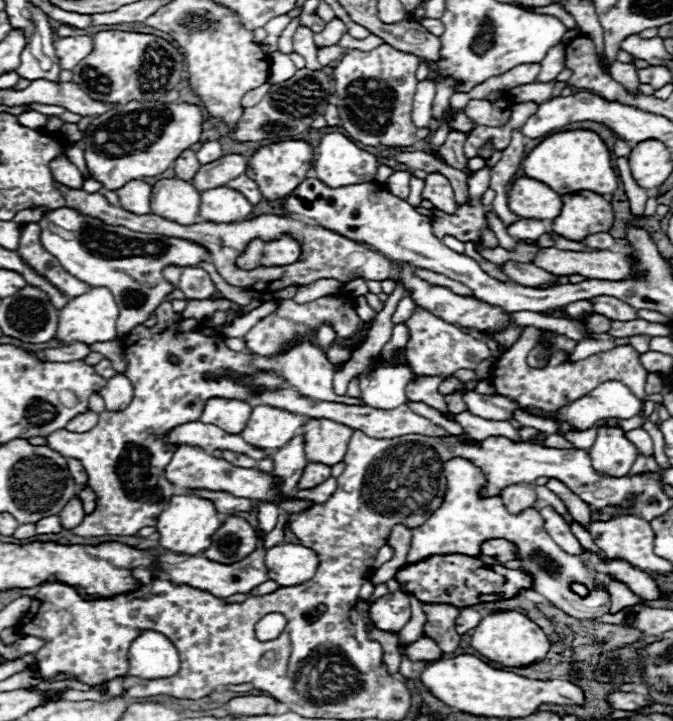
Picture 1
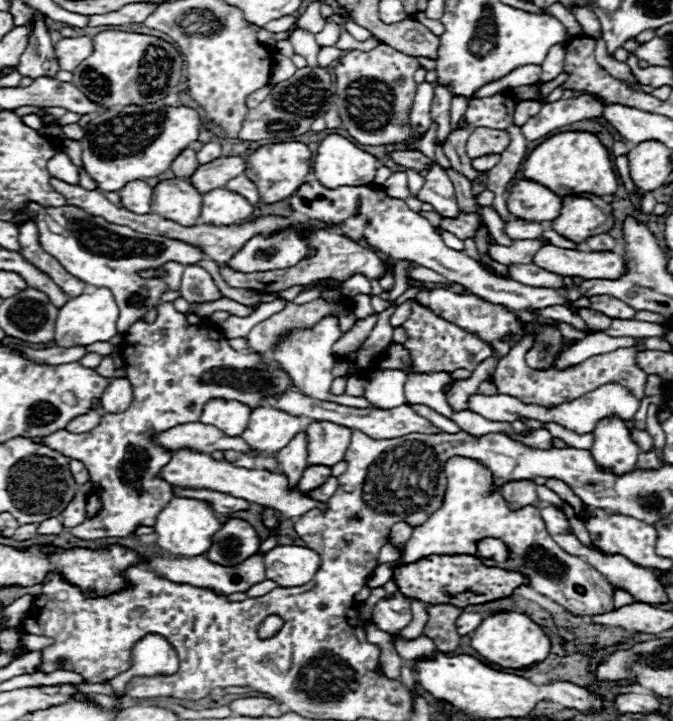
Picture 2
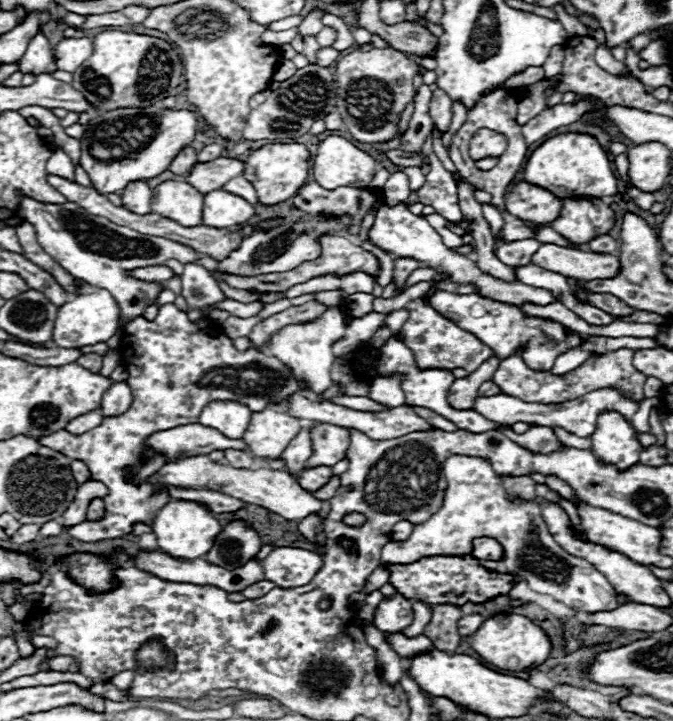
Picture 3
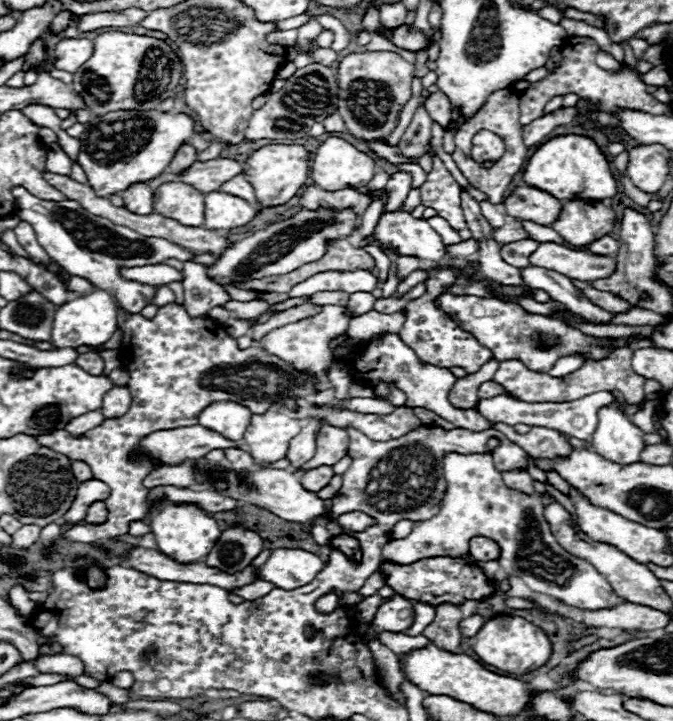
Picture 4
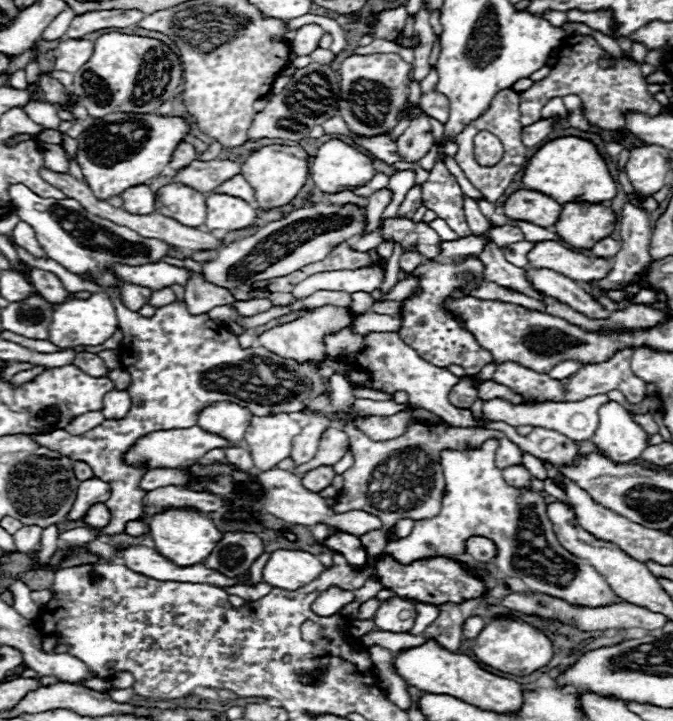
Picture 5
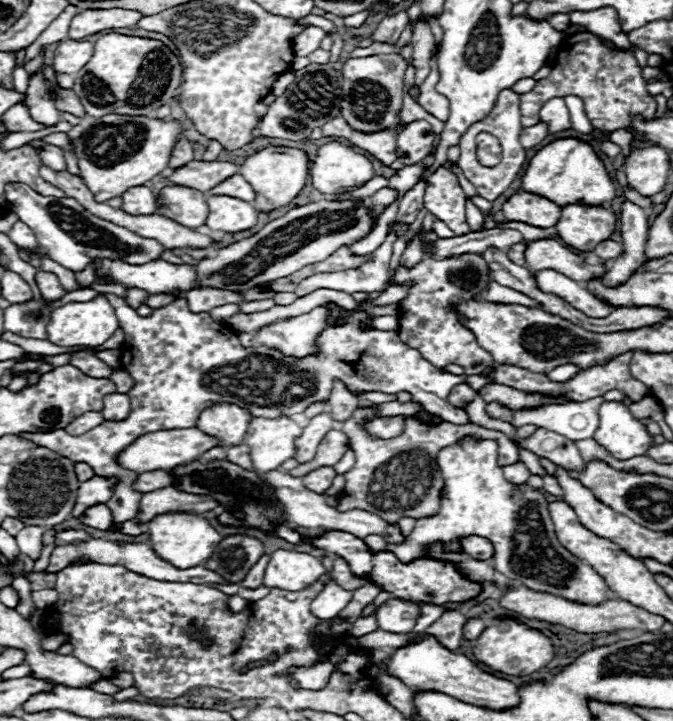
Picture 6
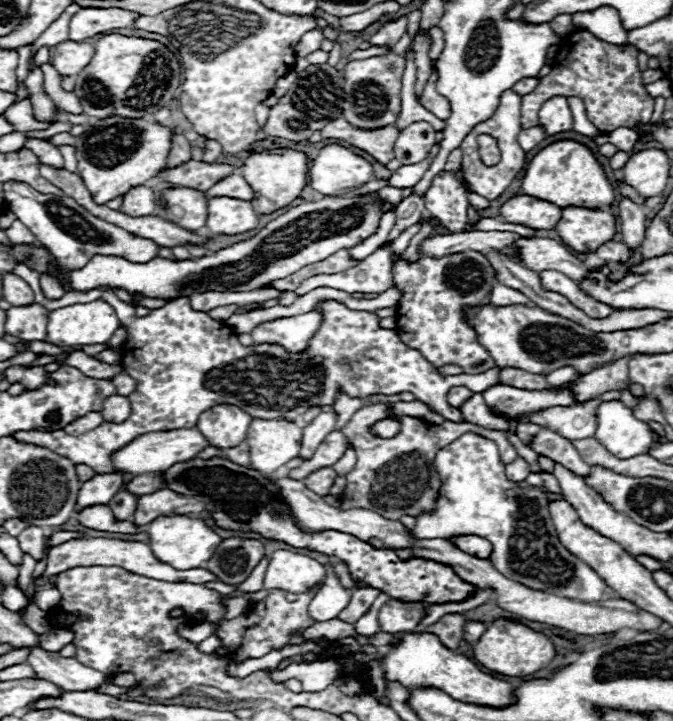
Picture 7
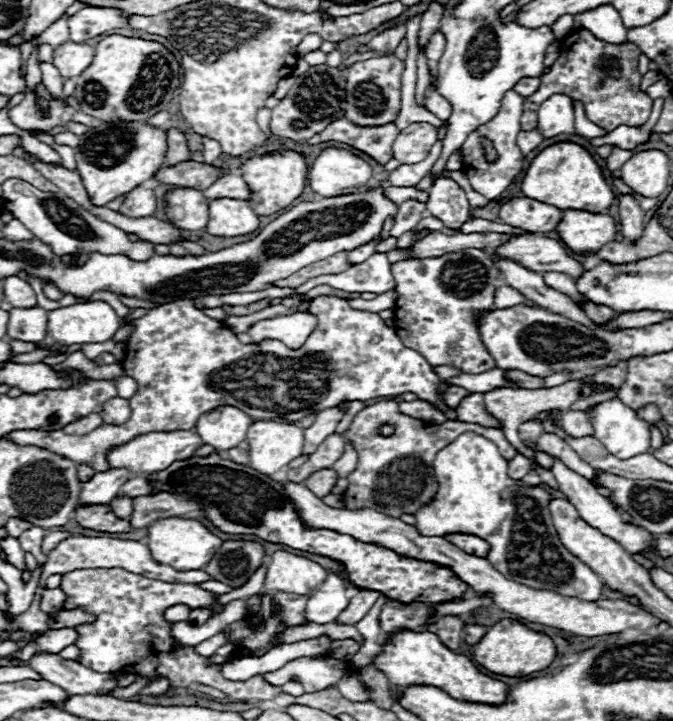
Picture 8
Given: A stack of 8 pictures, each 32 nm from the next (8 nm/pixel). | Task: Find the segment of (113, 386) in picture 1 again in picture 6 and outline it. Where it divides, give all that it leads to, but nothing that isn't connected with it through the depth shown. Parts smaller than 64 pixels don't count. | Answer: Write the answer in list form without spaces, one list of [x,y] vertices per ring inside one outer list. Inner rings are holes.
[[[112,392],[108,396],[104,396],[104,408],[102,408],[102,416],[104,420],[124,420],[130,414],[130,398],[128,394],[120,394],[120,392]]]

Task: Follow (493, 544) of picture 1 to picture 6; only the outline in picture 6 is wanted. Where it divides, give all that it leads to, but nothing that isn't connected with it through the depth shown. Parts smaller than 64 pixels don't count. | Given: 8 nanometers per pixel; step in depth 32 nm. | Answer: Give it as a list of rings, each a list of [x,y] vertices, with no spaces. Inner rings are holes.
[[[468,536],[462,540],[462,550],[466,554],[470,554],[472,558],[484,558],[484,560],[492,560],[494,556],[494,546],[492,542],[488,542],[488,538],[480,538],[480,536]]]

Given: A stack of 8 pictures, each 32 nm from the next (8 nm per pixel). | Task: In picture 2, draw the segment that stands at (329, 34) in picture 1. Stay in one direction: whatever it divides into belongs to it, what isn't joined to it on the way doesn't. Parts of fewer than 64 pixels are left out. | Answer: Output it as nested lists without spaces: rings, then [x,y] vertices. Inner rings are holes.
[[[328,22],[320,34],[316,34],[318,46],[332,46],[340,38],[340,26],[336,22]]]

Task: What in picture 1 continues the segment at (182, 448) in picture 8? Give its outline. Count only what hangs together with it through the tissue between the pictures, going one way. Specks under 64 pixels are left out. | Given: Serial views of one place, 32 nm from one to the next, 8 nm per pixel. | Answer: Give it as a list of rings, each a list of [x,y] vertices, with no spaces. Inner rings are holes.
[[[188,422],[184,426],[178,426],[164,436],[164,441],[172,444],[192,444],[206,452],[212,450],[232,450],[240,454],[248,454],[254,460],[270,458],[270,452],[256,450],[256,446],[248,446],[240,434],[224,434],[218,426],[208,426],[204,422]]]

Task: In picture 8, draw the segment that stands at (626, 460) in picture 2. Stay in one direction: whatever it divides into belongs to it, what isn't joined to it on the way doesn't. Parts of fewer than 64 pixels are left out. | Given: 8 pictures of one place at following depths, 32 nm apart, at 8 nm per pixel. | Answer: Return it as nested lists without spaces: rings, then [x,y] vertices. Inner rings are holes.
[[[618,398],[594,406],[592,426],[594,438],[620,460],[650,452],[650,424],[640,420]]]

